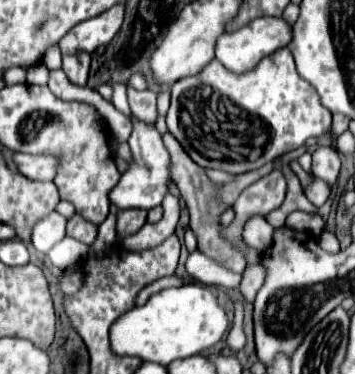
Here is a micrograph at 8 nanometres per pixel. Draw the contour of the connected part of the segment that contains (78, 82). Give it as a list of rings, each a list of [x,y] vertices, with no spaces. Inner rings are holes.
[[[77,54],[77,56],[63,56],[63,72],[75,86],[87,86],[87,76],[89,76],[89,54]]]

